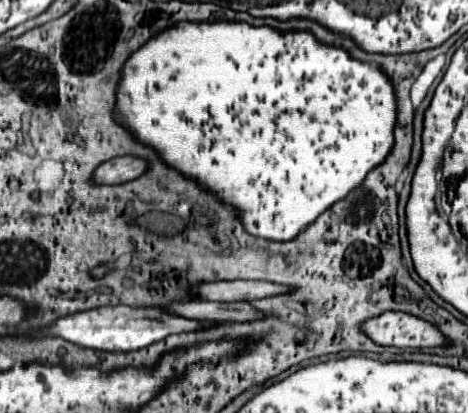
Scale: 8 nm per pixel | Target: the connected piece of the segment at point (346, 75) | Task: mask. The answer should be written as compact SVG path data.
M186 22L160 32L156 38L150 38L148 44L144 44L140 50L136 50L136 54L128 58L118 88L116 118L120 120L120 124L126 124L128 130L136 134L136 138L142 144L148 144L154 150L158 150L158 154L168 164L178 168L182 174L196 178L210 192L216 192L216 196L222 202L238 208L242 212L242 222L250 234L284 242L296 238L310 222L314 222L336 200L346 198L352 188L364 182L366 174L374 166L384 162L384 158L390 154L394 146L392 132L396 122L396 98L394 98L392 82L384 72L380 72L376 66L352 60L348 52L344 52L342 48L324 46L316 42L316 38L310 32L280 34L268 26L254 28L248 26L246 22L212 22L212 24Z

